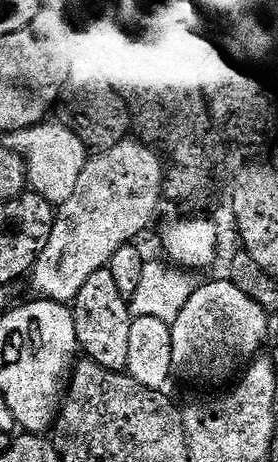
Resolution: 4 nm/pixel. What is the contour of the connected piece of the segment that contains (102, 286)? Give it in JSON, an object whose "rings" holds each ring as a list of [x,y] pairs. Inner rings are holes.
{"rings":[[[108,266],[91,274],[83,290],[79,290],[77,299],[71,304],[71,322],[75,326],[80,351],[88,359],[112,372],[125,372],[128,369],[127,354],[131,347],[131,326],[134,319],[130,312],[130,301],[119,294]]]}

